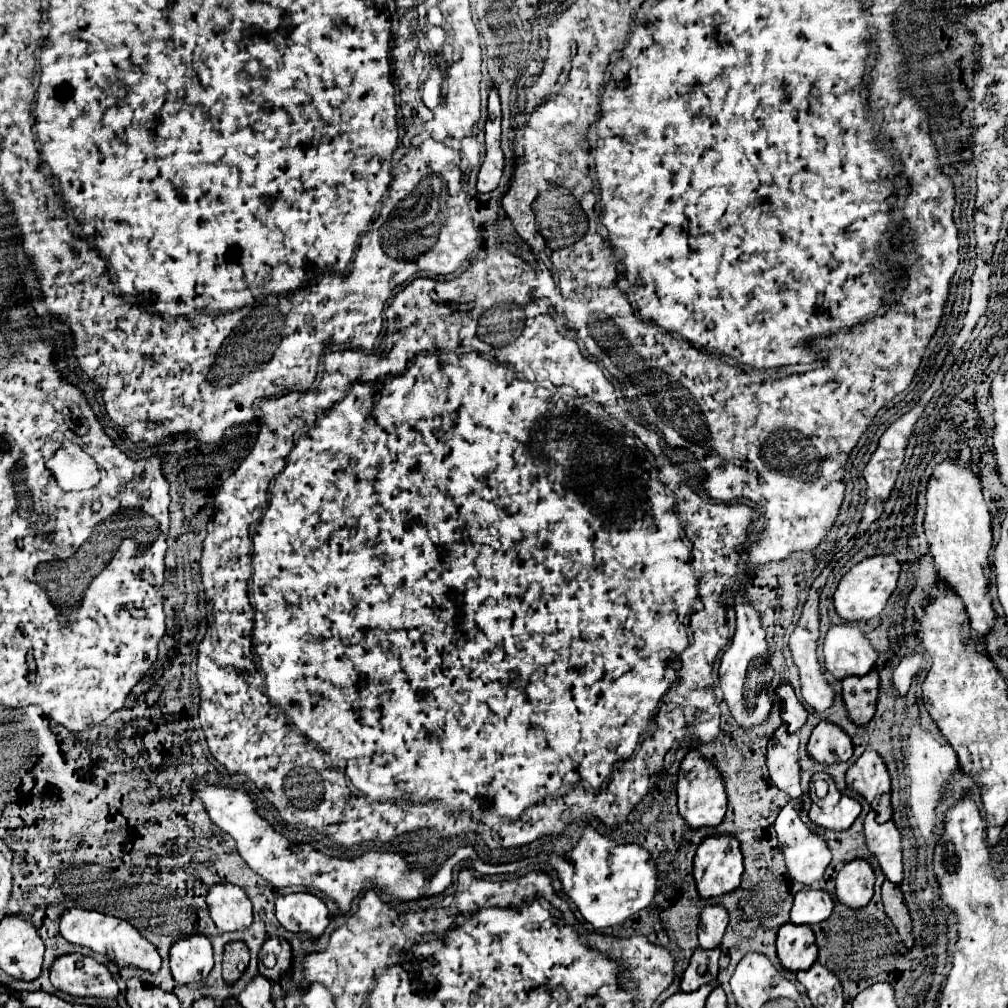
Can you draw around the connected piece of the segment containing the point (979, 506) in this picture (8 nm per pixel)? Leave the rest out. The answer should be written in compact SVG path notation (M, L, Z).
M962 442L954 460L946 460L934 468L926 488L924 532L934 564L938 566L938 574L966 606L966 614L970 618L970 638L982 640L992 628L996 616L990 604L990 594L986 592L990 580L988 552L992 546L992 518L982 498L980 480L970 470L970 460L970 448Z

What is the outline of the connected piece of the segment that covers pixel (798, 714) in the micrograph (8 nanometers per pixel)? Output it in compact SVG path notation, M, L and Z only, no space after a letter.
M786 684L786 686L776 688L776 690L774 690L774 696L782 702L780 716L782 716L782 720L786 722L788 730L790 730L790 732L798 732L798 730L804 726L808 712L806 712L806 708L798 702L798 698L794 696L792 686Z

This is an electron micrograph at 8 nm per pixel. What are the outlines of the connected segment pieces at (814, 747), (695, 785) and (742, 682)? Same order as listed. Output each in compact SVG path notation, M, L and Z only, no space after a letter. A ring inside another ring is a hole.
M820 722L808 740L808 754L812 760L830 766L836 762L846 762L852 756L852 742L850 738L842 732L832 722Z
M688 752L688 756L682 760L676 786L678 786L678 810L688 828L692 830L698 830L702 826L716 828L722 822L728 802L724 784L718 770L708 760L704 760L700 752Z
M738 594L736 596L736 632L732 638L730 648L724 652L720 670L718 670L718 686L722 690L724 702L728 704L728 710L732 718L738 722L740 728L750 730L762 722L766 722L772 702L768 696L770 680L772 680L772 668L768 666L768 644L764 640L764 630L760 628L760 614L748 606L748 600Z

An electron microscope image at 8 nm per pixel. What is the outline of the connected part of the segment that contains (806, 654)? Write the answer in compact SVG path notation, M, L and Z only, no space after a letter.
M830 568L822 570L820 578L816 578L814 584L810 586L810 590L808 590L808 600L806 600L806 604L804 604L802 616L800 616L796 628L794 628L792 636L790 636L790 644L788 644L790 654L792 654L792 660L794 660L794 664L798 666L798 672L800 672L800 692L802 692L802 698L804 698L806 704L812 706L816 712L826 710L826 708L832 704L832 700L834 700L834 690L832 690L832 686L828 684L828 680L824 678L822 668L820 668L820 662L818 662L818 656L816 656L816 642L818 642L818 636L820 636L820 632L818 632L818 620L820 620L820 616L818 616L818 596L820 596L820 592L822 592L822 588L824 588L824 584L826 584L828 574L830 574Z

